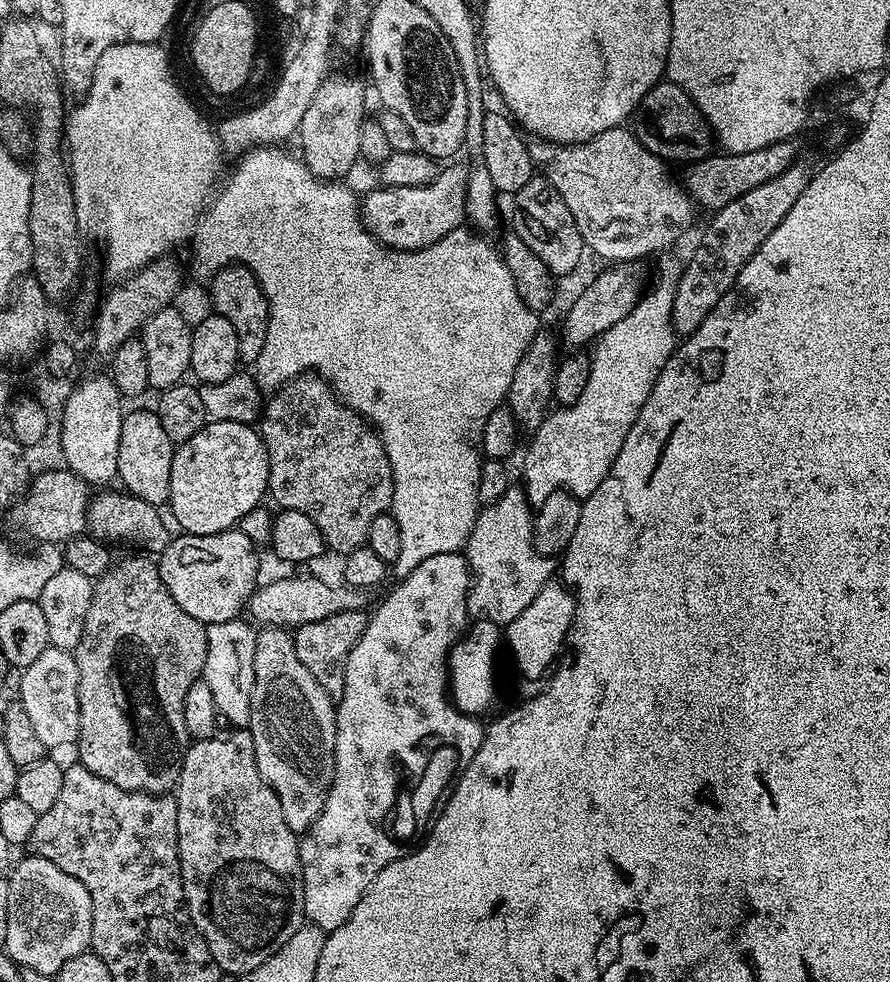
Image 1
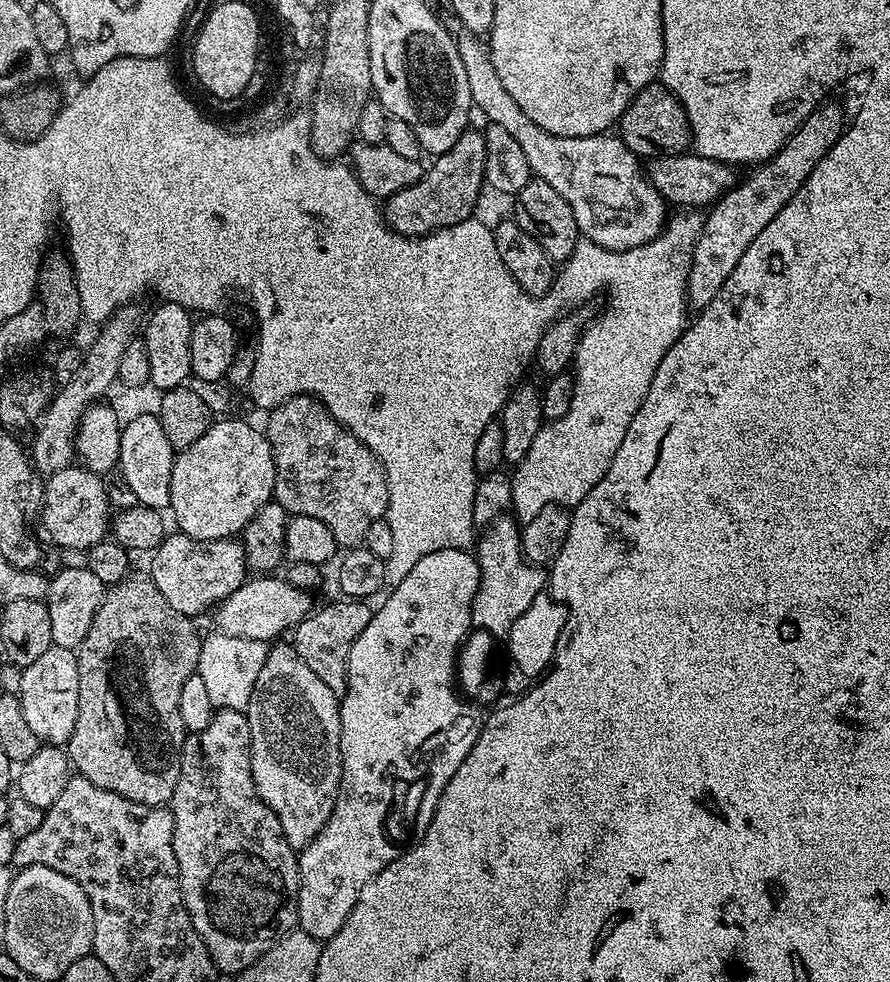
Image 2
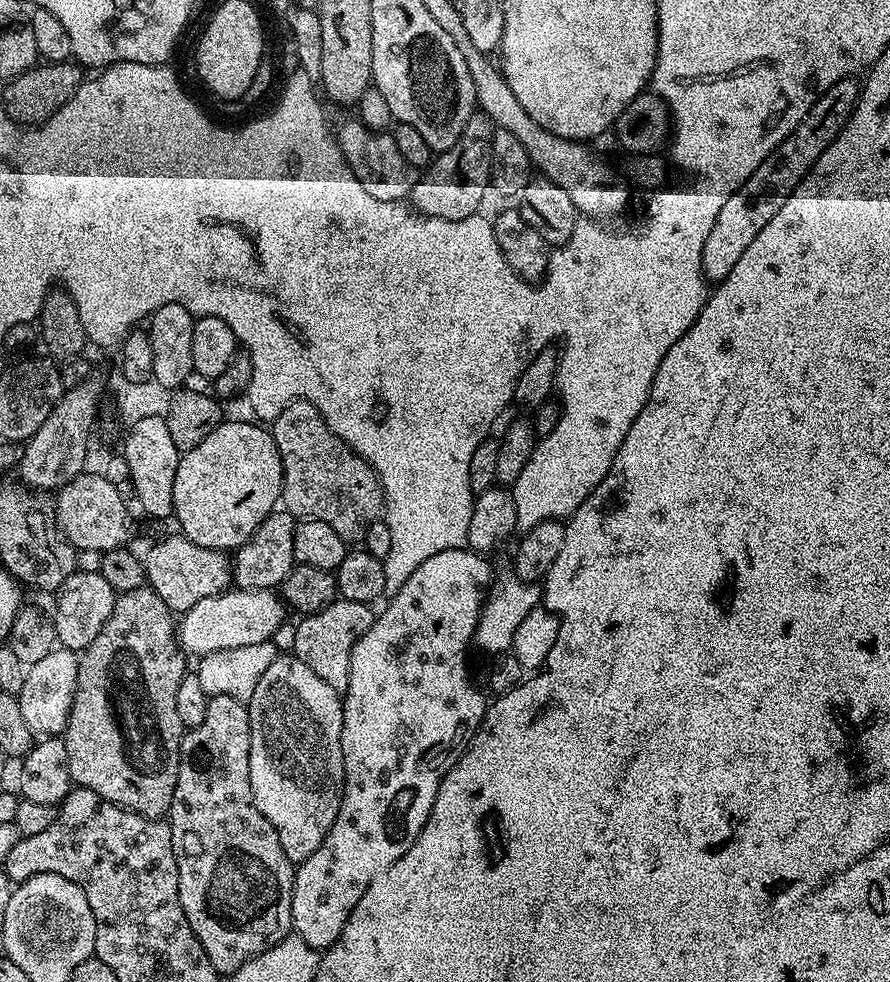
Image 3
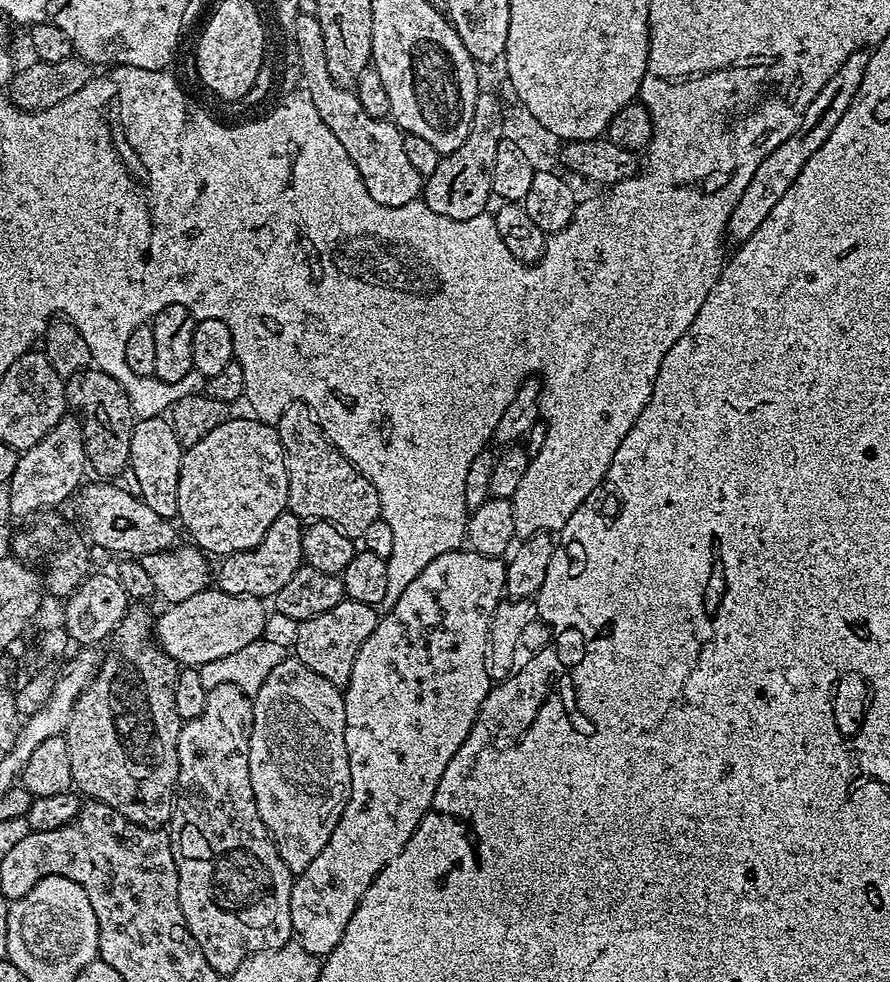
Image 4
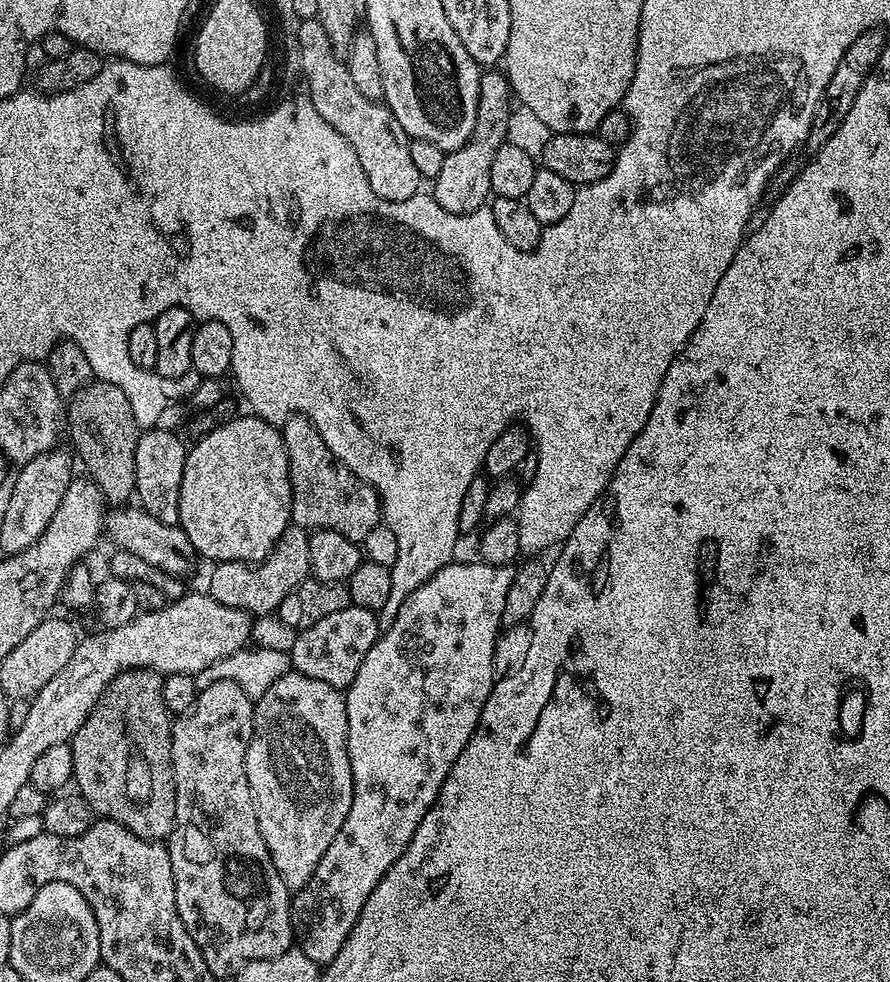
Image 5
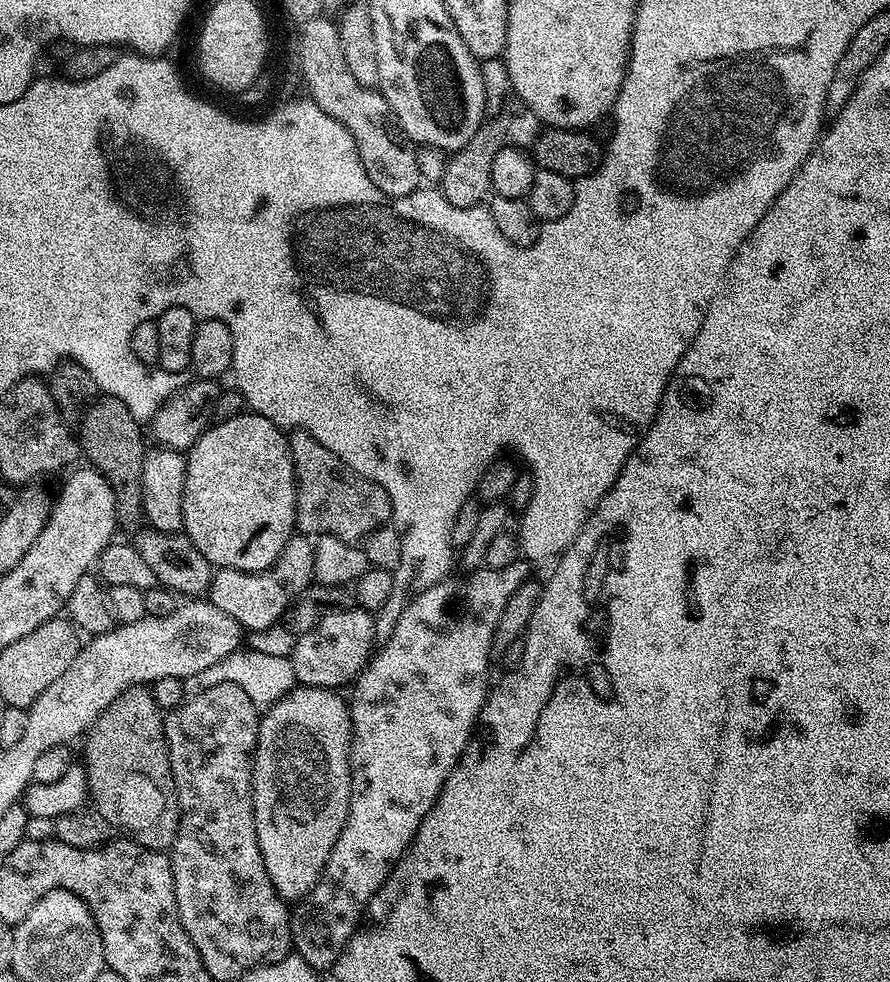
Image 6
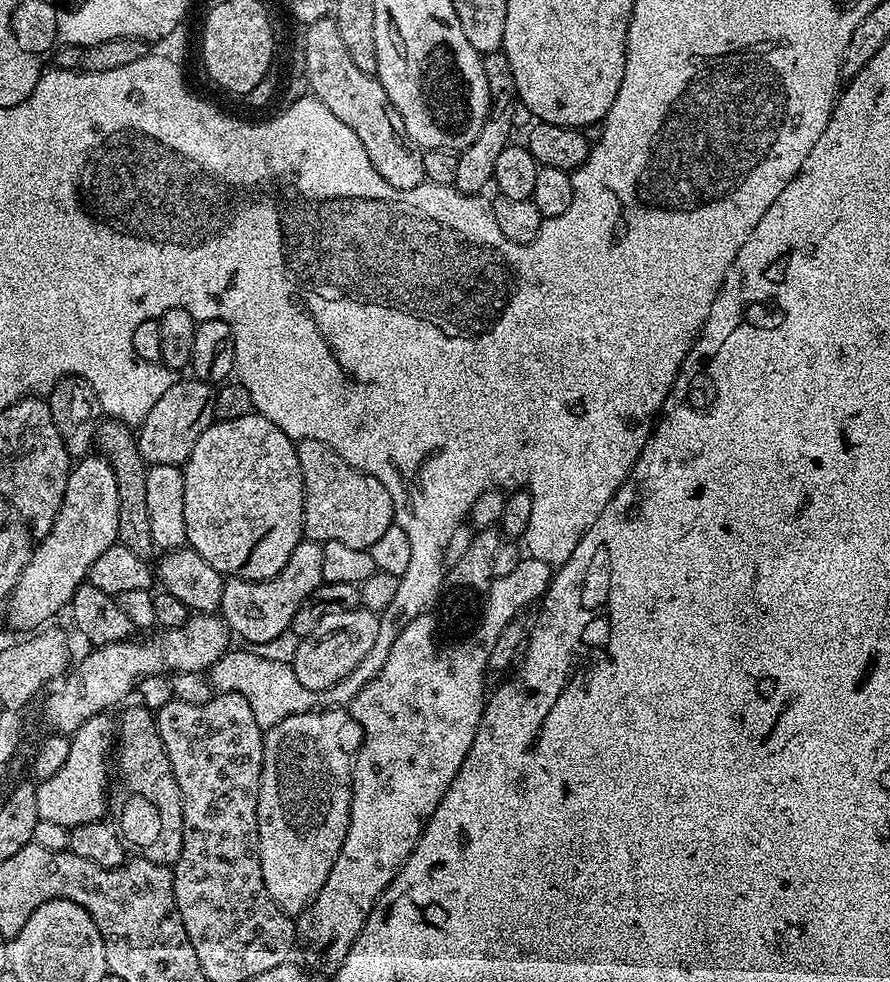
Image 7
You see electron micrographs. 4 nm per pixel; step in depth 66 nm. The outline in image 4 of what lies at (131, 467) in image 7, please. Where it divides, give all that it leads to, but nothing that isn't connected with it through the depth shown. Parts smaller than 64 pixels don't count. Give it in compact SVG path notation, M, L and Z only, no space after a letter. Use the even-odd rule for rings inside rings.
M89 366L84 371L67 377L64 381L68 407L78 414L82 426L84 449L88 459L88 468L96 471L100 478L116 478L120 471L129 467L130 438L134 417L130 398L110 374L101 372L95 366Z

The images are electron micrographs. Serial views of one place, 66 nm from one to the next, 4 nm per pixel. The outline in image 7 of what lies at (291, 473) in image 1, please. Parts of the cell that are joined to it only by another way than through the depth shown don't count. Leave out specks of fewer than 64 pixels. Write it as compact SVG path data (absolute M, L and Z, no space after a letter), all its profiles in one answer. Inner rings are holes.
M306 438L296 444L304 479L304 534L307 539L343 542L362 550L374 546L379 536L394 523L394 502L390 490L357 468L351 468L326 442Z

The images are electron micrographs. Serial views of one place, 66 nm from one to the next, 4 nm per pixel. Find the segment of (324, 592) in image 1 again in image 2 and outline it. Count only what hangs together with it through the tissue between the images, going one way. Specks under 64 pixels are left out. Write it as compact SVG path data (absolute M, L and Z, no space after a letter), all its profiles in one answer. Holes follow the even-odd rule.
M260 574L255 578L245 580L238 590L226 598L221 604L216 605L215 631L224 633L225 636L250 638L265 642L275 641L284 631L295 629L297 624L305 620L309 612L313 611L313 593L304 592L294 586L287 578L276 574Z

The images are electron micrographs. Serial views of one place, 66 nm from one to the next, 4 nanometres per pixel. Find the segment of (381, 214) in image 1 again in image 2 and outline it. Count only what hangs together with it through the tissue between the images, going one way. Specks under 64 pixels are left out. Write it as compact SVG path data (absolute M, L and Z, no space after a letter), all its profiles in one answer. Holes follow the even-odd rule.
M465 130L454 142L454 146L441 156L435 157L431 162L432 169L425 171L414 186L406 186L406 190L398 190L398 194L387 197L382 211L385 220L388 221L389 228L397 232L400 236L426 236L433 232L438 232L442 228L453 228L456 224L461 224L464 220L473 219L476 203L480 200L480 187L485 187L484 167L486 166L486 142L483 131Z

